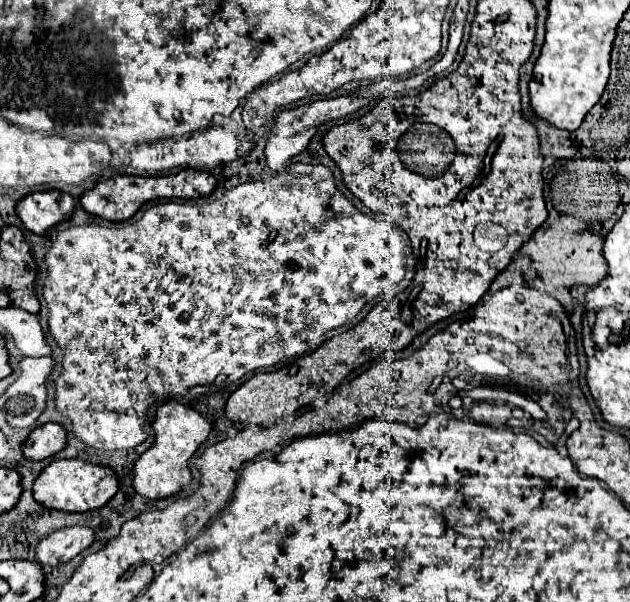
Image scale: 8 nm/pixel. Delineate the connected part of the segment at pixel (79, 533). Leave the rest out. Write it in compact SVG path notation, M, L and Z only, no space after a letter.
M65 527L37 545L37 561L43 565L59 565L85 551L95 541L91 527Z

